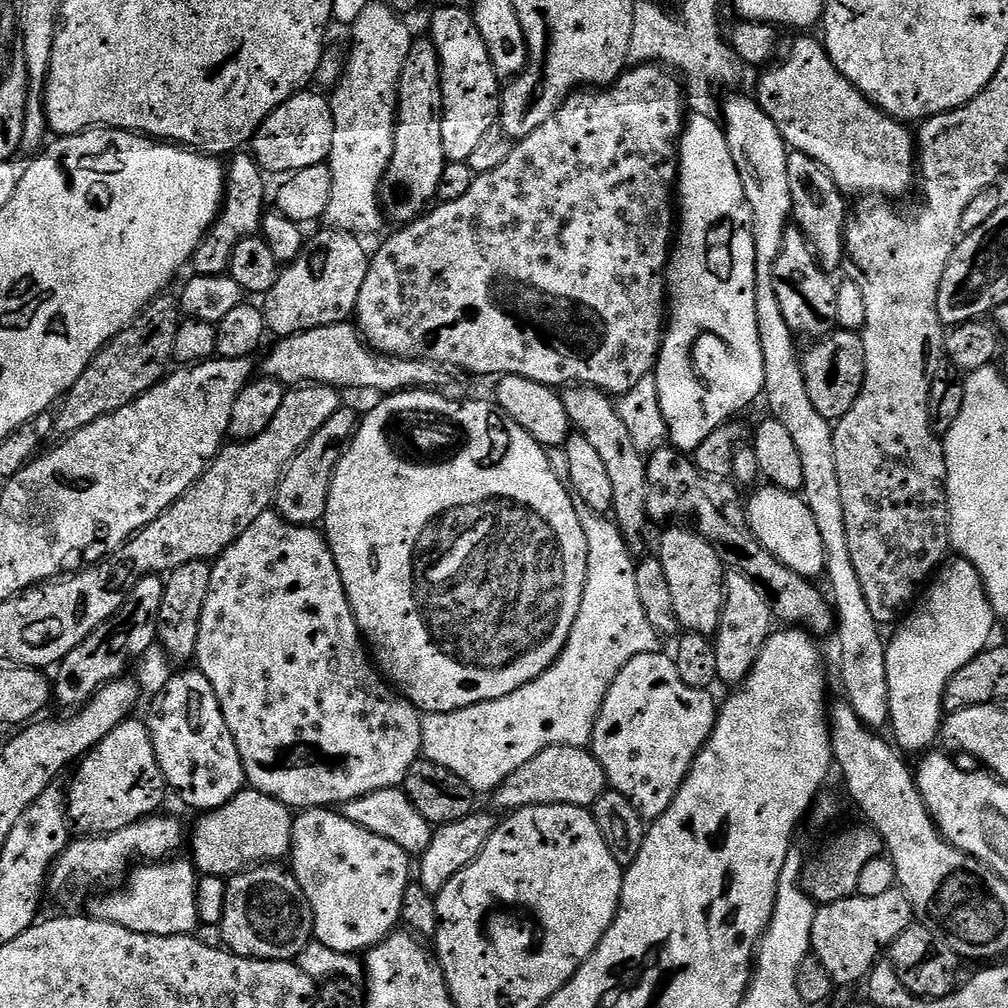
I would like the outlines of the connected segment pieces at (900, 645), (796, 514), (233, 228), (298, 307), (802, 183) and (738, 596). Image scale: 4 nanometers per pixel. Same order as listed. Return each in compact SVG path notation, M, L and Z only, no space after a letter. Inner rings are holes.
M963 558L945 559L912 610L912 617L893 634L892 640L890 636L884 653L890 690L888 719L896 735L895 747L920 754L937 743L945 715L944 691L950 678L989 647L988 639L998 617L984 592L978 570Z
M757 487L757 492L746 500L748 521L750 530L754 530L754 538L758 538L758 542L790 570L809 578L823 577L822 534L818 534L818 522L814 522L814 514L810 514L810 506L806 506L803 495L781 488L763 487Z
M241 150L231 157L226 164L226 183L224 185L224 202L220 212L212 224L212 231L205 236L204 241L194 250L190 268L197 276L223 276L230 266L230 258L234 254L234 246L246 236L259 236L260 227L264 221L266 205L270 200L266 173L260 167L251 151Z
M323 230L317 236L307 237L300 257L291 264L281 267L278 282L262 298L262 311L264 313L264 326L273 337L283 338L293 336L306 330L318 330L318 326L334 326L347 324L356 315L358 294L362 294L362 282L366 282L369 249L364 249L364 244L359 235L351 232Z
M792 150L788 153L790 170L790 198L795 227L808 239L812 252L824 271L832 274L844 263L844 225L850 215L849 205L840 187L830 178L830 174L810 154Z
M735 570L727 573L724 581L724 609L720 625L714 637L718 654L717 681L722 685L738 686L748 677L754 662L758 662L758 654L762 654L762 646L774 631L774 617L770 606L766 606L766 598L762 598L760 587L749 576Z

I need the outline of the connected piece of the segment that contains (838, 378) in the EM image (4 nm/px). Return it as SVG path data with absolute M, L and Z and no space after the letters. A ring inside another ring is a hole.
M833 330L815 341L811 347L802 356L806 394L810 394L810 402L814 402L814 410L818 410L822 418L835 422L844 417L850 406L854 406L858 394L864 389L864 338L860 332Z

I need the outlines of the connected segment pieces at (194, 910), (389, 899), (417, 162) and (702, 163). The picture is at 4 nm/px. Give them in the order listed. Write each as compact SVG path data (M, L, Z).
M169 858L163 862L148 862L143 866L133 867L127 873L126 881L128 880L128 885L125 888L117 887L112 890L117 890L117 892L112 892L109 896L100 896L93 902L92 909L90 909L92 919L105 920L111 924L122 926L126 930L134 930L138 934L146 934L147 936L193 935L201 925L198 902L196 901L198 873L196 865L192 863L191 859L176 859L180 858Z
M309 808L301 811L292 821L292 850L290 853L290 871L302 890L304 900L310 902L314 918L314 939L330 950L367 953L368 949L380 944L397 931L401 923L402 894L410 883L408 876L408 853L394 846L362 826L354 826L339 811L323 808Z
M431 38L413 39L400 74L393 157L380 182L379 198L383 215L391 223L393 220L396 226L411 224L429 211L430 205L436 200L438 181L442 178L446 163L442 146L443 117L438 50Z
M689 115L684 125L684 135L680 138L680 175L678 177L678 231L674 236L674 247L671 249L668 258L668 271L666 273L666 300L670 305L670 315L666 320L666 331L664 333L663 341L660 345L660 357L656 360L654 375L657 380L658 398L661 399L662 416L665 419L668 427L667 439L670 441L671 447L675 448L677 452L685 454L695 453L696 445L698 443L698 431L696 432L696 420L704 420L707 416L728 416L724 418L736 418L743 408L751 406L755 400L761 399L764 391L764 367L762 366L762 342L758 338L758 314L756 313L756 255L754 254L754 238L752 237L752 211L748 209L748 199L744 193L742 186L742 178L738 174L738 166L734 166L734 158L730 154L730 146L724 137L723 127L715 119L710 117L702 117L700 115Z

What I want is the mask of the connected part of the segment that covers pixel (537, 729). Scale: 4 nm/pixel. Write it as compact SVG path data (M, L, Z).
M577 503L576 513L578 522L582 522L582 534L586 534L586 586L582 594L582 606L578 606L578 618L574 618L570 638L560 657L538 678L514 690L514 694L453 712L433 712L423 717L420 747L423 759L446 766L446 770L458 774L458 778L462 778L462 782L466 782L466 786L473 788L477 794L495 793L496 787L506 782L506 778L510 778L518 766L526 766L534 754L542 754L542 750L550 746L588 748L592 743L594 722L602 710L602 702L622 666L643 652L661 651L662 637L654 630L654 626L650 626L650 618L646 618L646 610L642 610L642 602L638 598L638 582L634 579L637 561L632 560L629 541L625 540L615 519L605 518L581 503Z

